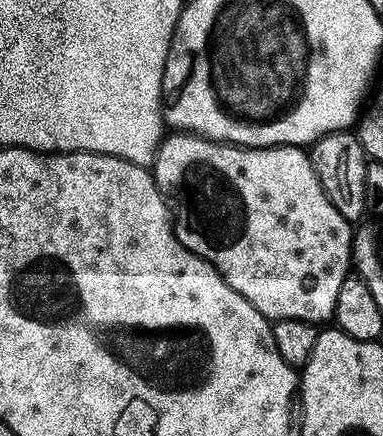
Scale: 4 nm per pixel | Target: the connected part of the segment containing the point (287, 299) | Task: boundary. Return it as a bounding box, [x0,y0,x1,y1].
[152,131,354,323]

